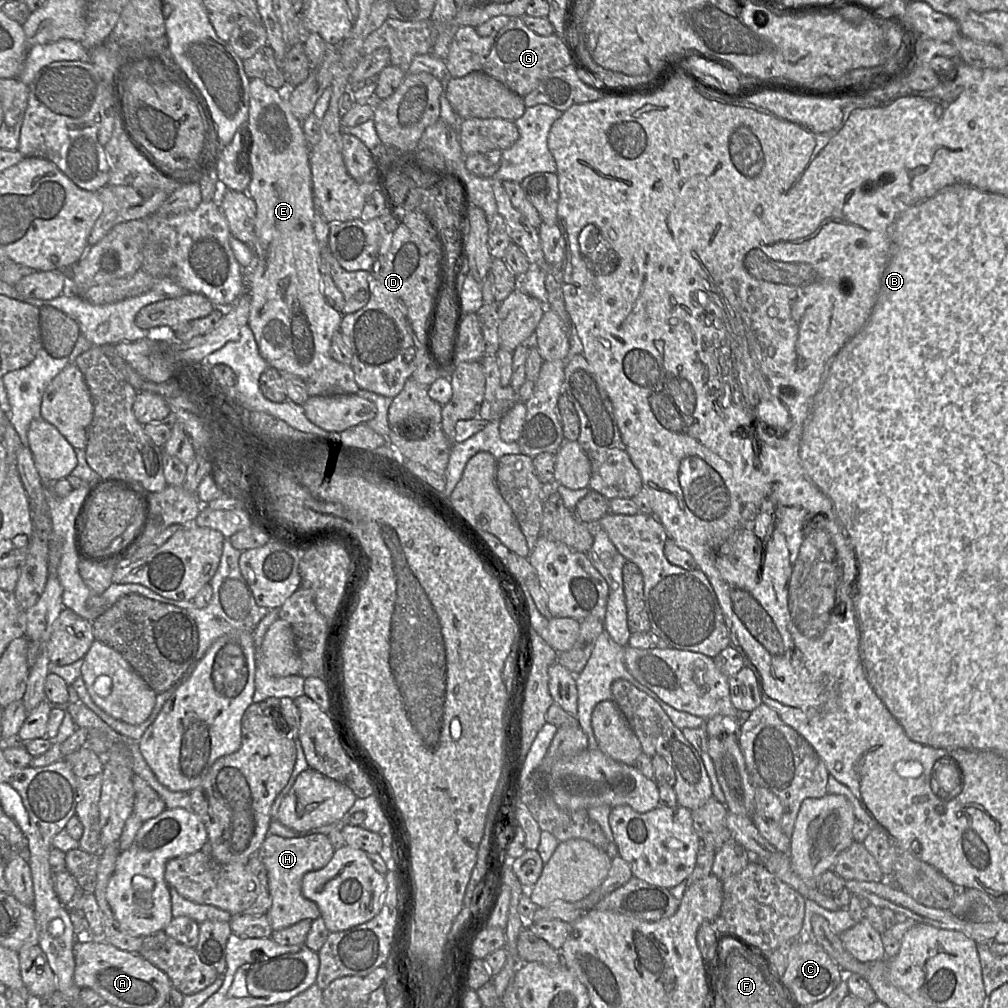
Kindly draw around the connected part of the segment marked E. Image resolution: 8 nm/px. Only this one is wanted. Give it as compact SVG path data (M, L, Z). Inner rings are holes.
M259 78L249 82L249 113L246 126L252 137L245 168L245 173L250 174L246 193L256 204L253 262L248 267L243 267L248 269L248 326L253 332L260 355L270 367L307 380L325 364L329 356L331 338L339 331L343 316L327 303L322 293L320 248L313 228L316 208L310 166L311 146L303 131L302 122L292 113L285 95Z

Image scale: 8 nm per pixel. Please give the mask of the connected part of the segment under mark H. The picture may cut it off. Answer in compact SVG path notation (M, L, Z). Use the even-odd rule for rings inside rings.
M308 833L294 838L267 835L256 855L267 870L272 904L266 915L273 931L282 930L304 919L315 920L321 916L318 905L303 896L302 879L306 873L325 867L334 852L328 836L324 834Z

